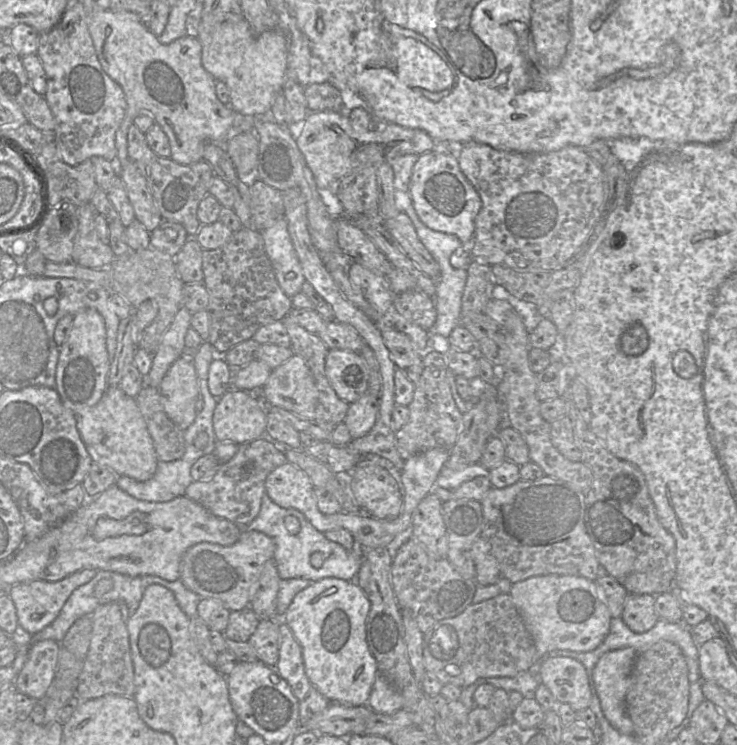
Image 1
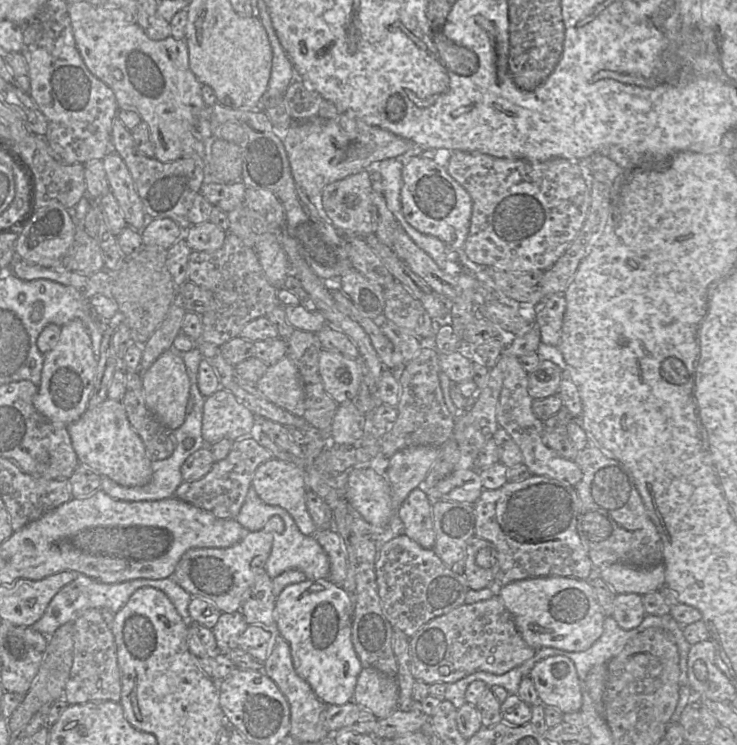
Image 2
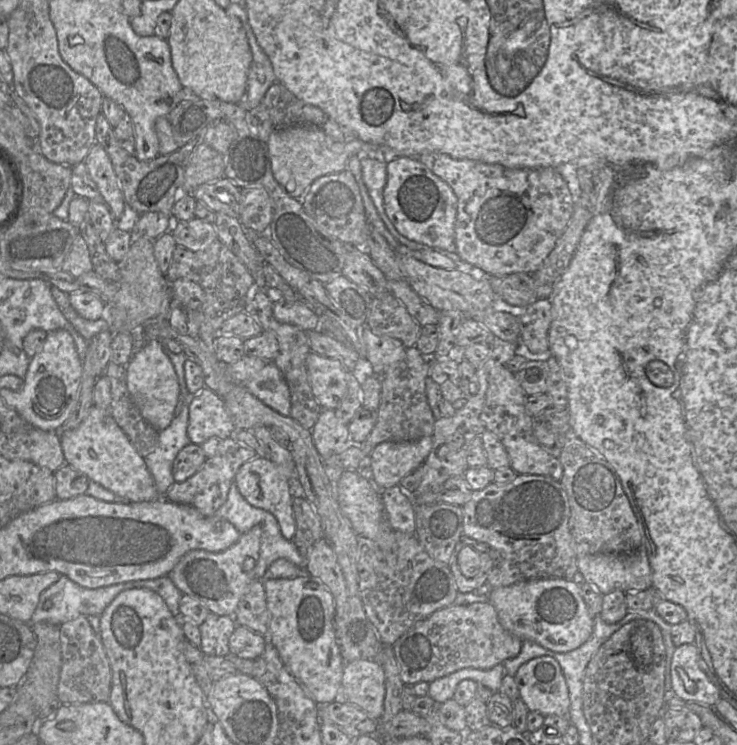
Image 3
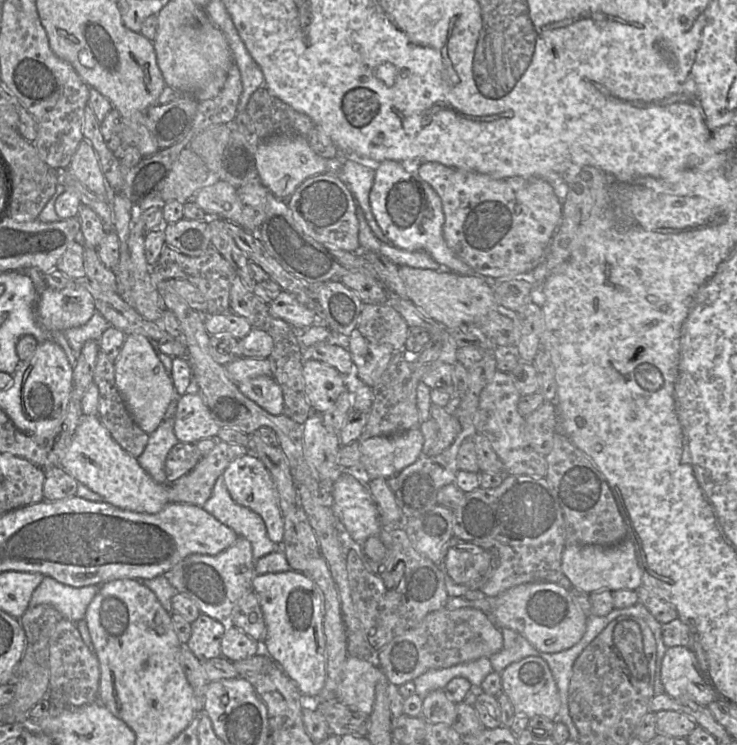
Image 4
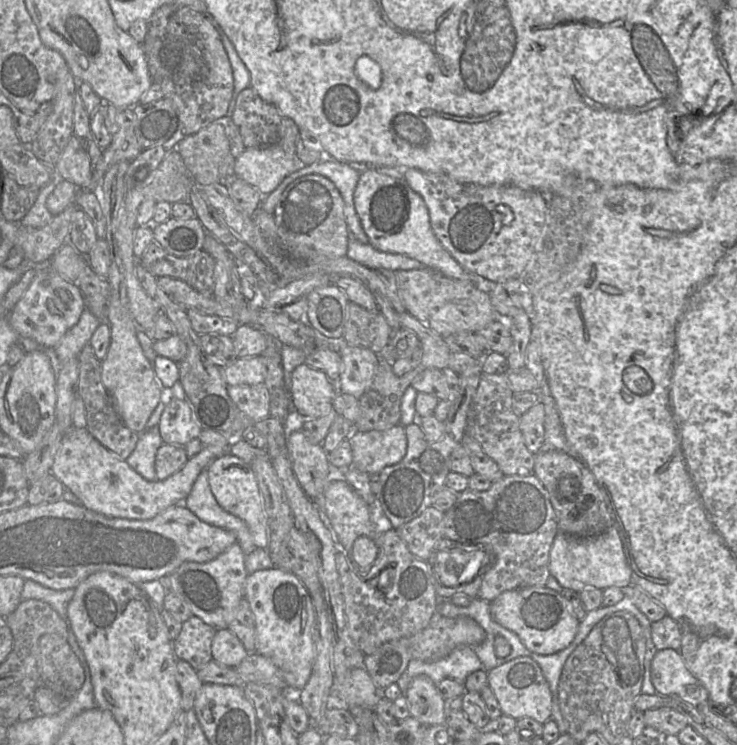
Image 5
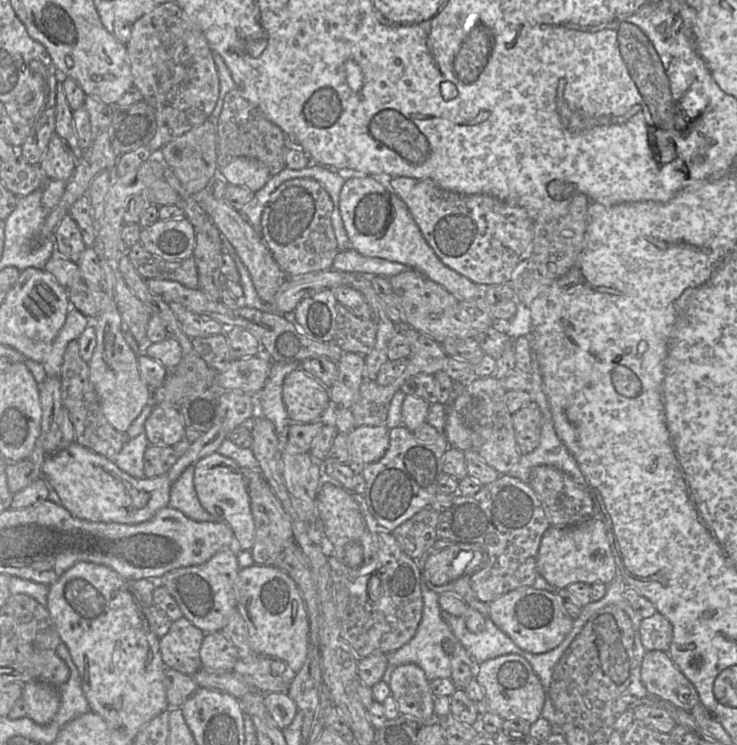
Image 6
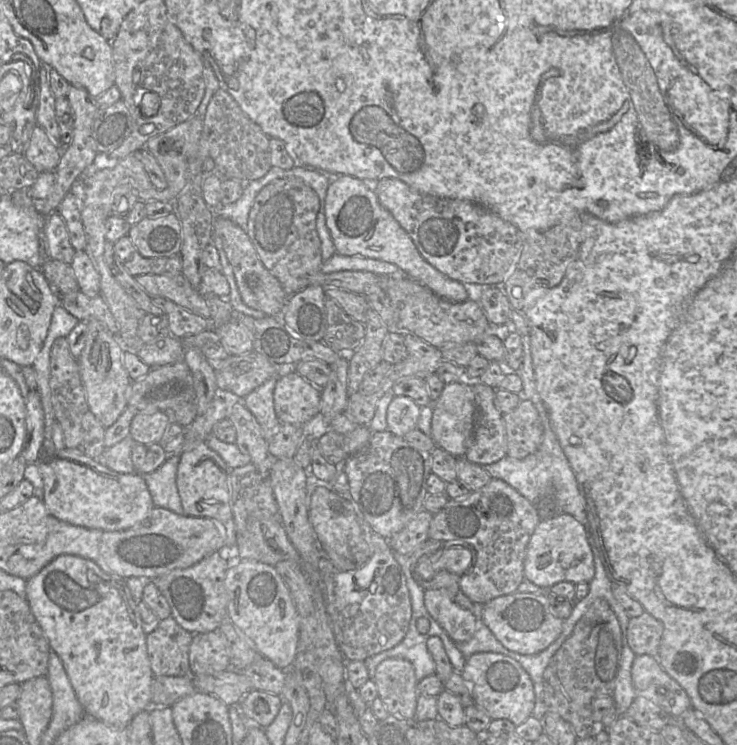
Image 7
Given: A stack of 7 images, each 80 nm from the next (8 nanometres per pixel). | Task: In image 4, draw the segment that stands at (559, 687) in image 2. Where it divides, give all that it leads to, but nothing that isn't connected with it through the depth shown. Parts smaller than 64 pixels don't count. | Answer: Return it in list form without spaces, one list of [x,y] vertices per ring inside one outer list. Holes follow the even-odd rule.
[[[529,656],[507,666],[501,673],[503,692],[516,715],[543,716],[556,720],[561,706],[558,688],[548,664],[540,657]]]

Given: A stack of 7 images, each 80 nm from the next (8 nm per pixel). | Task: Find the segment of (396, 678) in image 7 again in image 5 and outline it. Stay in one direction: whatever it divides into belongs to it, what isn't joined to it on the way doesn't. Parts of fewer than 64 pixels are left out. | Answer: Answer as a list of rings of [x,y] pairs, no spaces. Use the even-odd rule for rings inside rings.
[[[426,675],[414,677],[402,692],[409,714],[426,726],[445,724],[445,699]]]

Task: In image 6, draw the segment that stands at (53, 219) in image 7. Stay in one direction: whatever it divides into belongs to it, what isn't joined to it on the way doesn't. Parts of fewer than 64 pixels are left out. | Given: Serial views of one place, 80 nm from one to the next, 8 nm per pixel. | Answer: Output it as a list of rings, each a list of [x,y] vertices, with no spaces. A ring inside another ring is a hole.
[[[69,215],[56,226],[53,238],[55,253],[76,262],[81,253],[88,248],[79,226]]]

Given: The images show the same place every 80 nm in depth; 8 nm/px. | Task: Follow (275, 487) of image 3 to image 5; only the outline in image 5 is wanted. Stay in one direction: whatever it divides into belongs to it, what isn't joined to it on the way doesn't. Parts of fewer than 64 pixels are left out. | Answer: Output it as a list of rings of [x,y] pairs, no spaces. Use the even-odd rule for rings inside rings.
[[[227,453],[215,459],[205,472],[211,492],[218,504],[247,524],[256,548],[266,548],[269,542],[267,518],[263,508],[259,480],[252,464]]]

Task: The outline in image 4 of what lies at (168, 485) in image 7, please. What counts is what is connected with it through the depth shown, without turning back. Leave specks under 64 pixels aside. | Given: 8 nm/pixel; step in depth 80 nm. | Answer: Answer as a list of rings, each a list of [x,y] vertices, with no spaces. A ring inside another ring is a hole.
[[[221,477],[216,481],[210,498],[202,508],[232,529],[239,537],[244,537],[251,543],[254,564],[267,554],[281,551],[281,545],[272,542],[268,537],[261,516],[237,504]]]

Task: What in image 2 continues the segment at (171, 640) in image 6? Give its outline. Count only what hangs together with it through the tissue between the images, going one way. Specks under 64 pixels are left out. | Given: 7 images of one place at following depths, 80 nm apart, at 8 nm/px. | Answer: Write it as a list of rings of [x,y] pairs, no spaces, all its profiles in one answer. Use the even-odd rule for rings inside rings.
[[[241,612],[222,613],[216,625],[211,629],[218,652],[227,655],[231,649],[237,648],[238,638],[248,626]]]

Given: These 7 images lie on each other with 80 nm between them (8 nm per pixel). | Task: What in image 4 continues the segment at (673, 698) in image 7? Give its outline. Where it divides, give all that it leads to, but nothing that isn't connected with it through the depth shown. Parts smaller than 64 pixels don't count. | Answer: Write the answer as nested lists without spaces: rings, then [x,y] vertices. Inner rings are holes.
[[[687,646],[666,650],[661,662],[661,682],[664,692],[672,697],[688,699],[703,706],[716,700],[713,687],[697,670]]]

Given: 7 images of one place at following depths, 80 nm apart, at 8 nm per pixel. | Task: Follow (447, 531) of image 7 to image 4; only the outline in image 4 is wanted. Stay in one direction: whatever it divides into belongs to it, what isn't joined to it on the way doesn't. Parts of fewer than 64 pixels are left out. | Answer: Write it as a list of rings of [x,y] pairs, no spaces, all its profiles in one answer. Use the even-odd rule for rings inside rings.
[[[509,475],[496,488],[477,488],[465,493],[460,504],[453,509],[453,537],[485,549],[496,549],[499,566],[481,587],[487,598],[527,583],[553,583],[564,577],[561,568],[562,553],[566,547],[565,523],[558,495],[544,477]]]

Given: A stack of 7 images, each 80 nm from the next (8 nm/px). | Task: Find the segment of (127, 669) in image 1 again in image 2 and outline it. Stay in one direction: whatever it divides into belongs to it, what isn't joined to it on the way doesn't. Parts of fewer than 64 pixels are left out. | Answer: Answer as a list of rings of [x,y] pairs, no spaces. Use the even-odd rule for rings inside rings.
[[[90,609],[74,619],[74,658],[63,698],[69,705],[87,702],[119,702],[121,697],[121,674],[117,647],[111,630],[113,615],[107,610]]]

